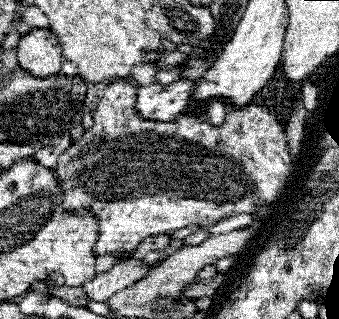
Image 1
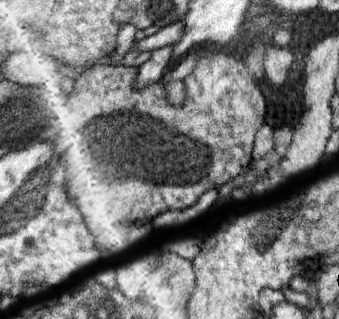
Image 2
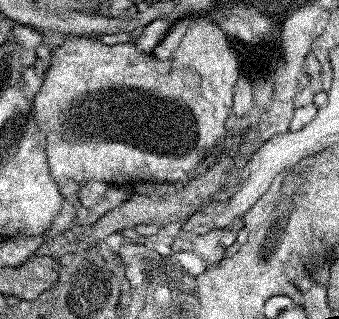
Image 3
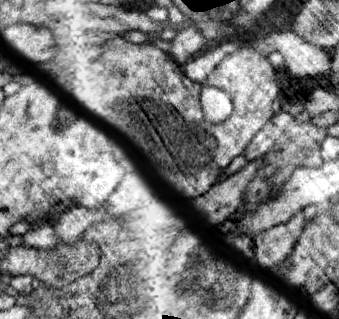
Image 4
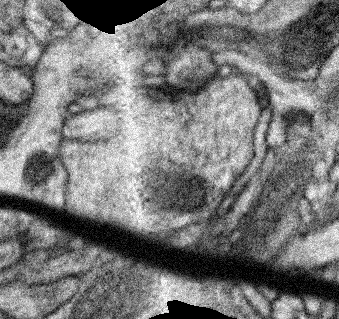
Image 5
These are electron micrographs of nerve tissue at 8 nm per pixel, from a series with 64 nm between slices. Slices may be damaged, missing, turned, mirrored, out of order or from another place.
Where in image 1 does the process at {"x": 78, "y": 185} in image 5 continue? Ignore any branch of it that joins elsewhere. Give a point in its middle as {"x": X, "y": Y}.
{"x": 142, "y": 177}

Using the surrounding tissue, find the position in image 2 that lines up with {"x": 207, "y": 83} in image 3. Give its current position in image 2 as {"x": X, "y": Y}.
{"x": 228, "y": 127}

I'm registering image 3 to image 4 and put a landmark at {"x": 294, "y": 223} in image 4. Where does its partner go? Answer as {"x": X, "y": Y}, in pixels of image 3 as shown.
{"x": 273, "y": 190}

